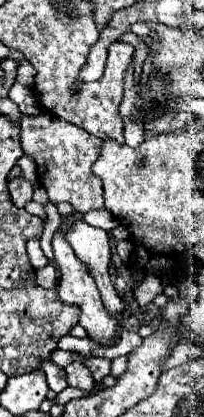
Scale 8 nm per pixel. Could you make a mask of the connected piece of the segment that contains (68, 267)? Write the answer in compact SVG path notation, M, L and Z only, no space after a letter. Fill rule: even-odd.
M62 227L56 231L54 235L54 241L52 241L52 247L54 247L54 261L56 265L60 267L60 283L58 283L58 297L62 303L66 305L78 305L82 315L80 315L80 325L88 331L88 337L94 341L94 343L100 343L100 345L112 345L118 341L116 337L116 331L118 331L118 321L106 311L106 307L102 305L102 299L100 299L100 293L94 285L94 279L90 277L90 273L86 271L86 267L74 257L74 251L70 249L70 245L66 245L66 239L62 237Z

